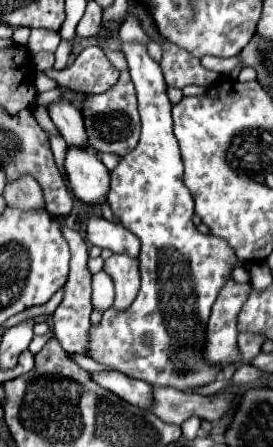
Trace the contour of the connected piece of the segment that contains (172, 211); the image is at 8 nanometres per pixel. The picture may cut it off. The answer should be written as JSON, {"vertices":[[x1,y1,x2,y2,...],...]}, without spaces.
{"vertices":[[121,42,121,52,127,58,129,74,139,98,141,140,137,148,131,150,127,156,123,156,119,166,111,172,109,206,113,214,121,220,121,224,141,240,141,254,139,254,141,290,125,312,109,308,103,314,101,324,91,326,89,354,99,364,107,364,113,370,119,370,131,378,145,380,151,386,173,386,177,390,189,392,195,386,213,382,215,374,221,370,219,366,211,366,203,360,201,354,203,336,205,336,211,306,219,296,221,286,231,278,233,268,245,266,245,262,241,258,235,258,235,250,231,250,227,242,211,234,201,234,193,224,193,196,183,184,183,162,179,154,179,144,175,142,173,136,171,102,167,98,167,84,163,82,159,64,147,54,145,44]]}

